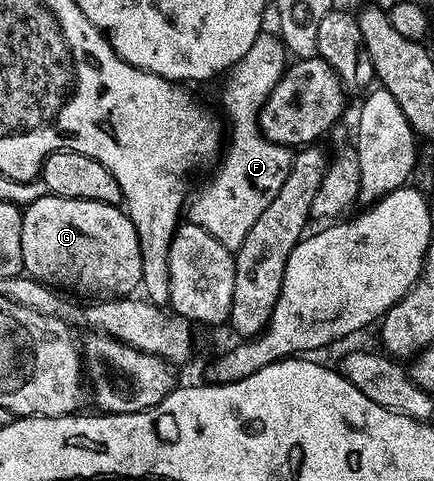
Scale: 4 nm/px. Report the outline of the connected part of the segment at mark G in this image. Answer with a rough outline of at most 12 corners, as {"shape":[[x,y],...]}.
{"shape":[[23,206],[24,273],[92,299],[141,288],[123,208]]}

